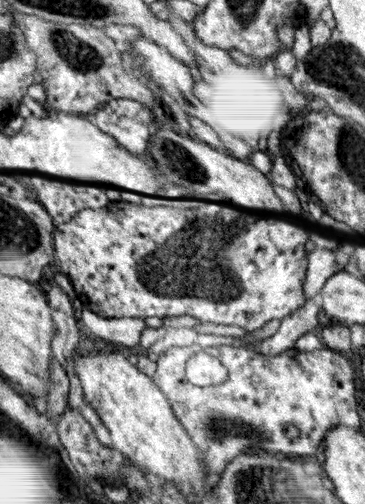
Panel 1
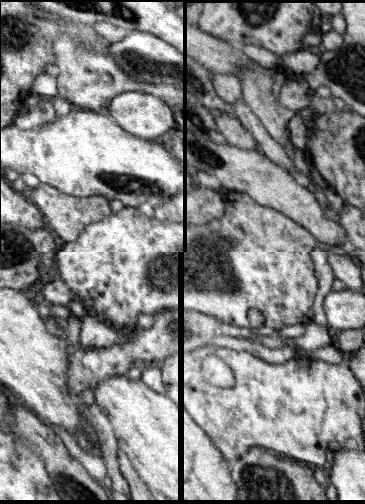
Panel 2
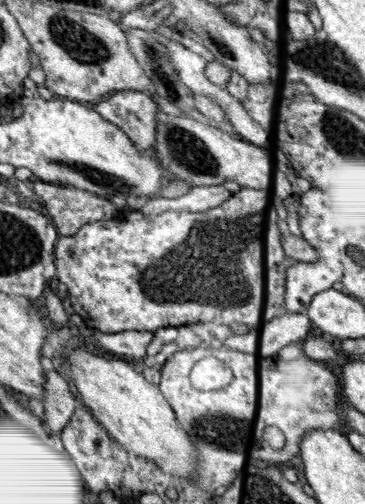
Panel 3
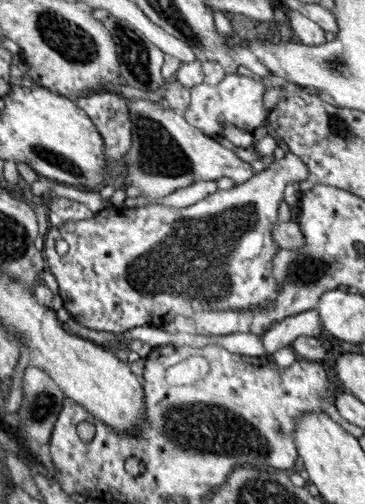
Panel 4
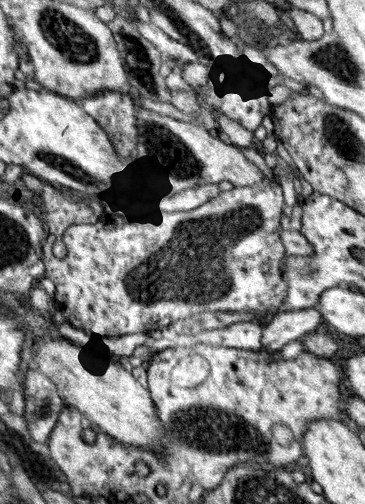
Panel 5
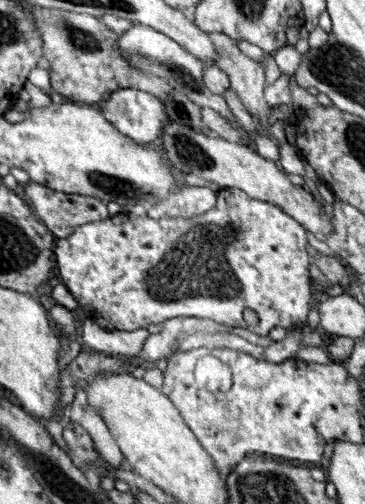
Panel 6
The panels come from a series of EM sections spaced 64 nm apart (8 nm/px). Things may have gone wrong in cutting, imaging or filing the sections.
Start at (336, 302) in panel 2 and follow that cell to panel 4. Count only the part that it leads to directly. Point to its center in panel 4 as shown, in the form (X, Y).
(346, 316)

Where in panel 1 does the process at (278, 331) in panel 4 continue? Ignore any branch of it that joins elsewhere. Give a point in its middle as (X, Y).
(293, 328)

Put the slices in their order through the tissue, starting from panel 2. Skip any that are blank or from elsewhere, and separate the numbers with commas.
2, 6, 1, 3, 5, 4

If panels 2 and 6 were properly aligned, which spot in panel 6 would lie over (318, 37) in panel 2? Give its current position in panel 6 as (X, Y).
(307, 36)

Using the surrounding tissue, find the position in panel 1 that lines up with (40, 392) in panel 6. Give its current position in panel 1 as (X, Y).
(44, 382)

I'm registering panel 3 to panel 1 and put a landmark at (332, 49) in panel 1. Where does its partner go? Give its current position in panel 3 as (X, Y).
(318, 45)

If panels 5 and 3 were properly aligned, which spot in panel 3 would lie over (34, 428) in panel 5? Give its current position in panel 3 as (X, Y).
(44, 426)

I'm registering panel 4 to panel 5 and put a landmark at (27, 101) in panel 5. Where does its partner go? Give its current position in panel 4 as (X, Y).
(28, 102)

